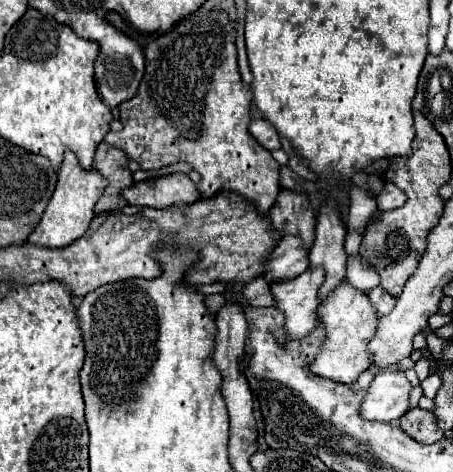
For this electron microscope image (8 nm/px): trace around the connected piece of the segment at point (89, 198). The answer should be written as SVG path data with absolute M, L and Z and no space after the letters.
M65 152L65 160L59 168L59 180L57 180L55 192L53 192L37 228L31 232L27 242L35 244L35 246L43 246L43 248L65 248L71 242L79 240L95 216L93 208L95 208L97 200L101 198L105 186L107 186L107 180L103 180L103 176L99 176L97 172L85 172L79 166L79 160L75 158L75 154Z

